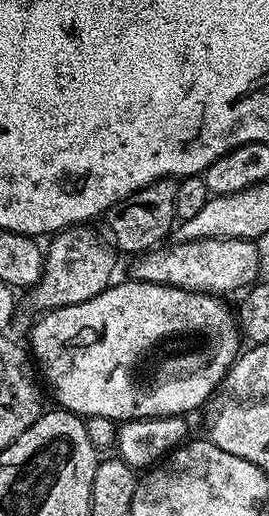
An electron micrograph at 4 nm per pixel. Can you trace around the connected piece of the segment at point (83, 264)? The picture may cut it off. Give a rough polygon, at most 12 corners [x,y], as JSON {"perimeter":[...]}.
{"perimeter":[[89,227],[61,230],[45,249],[37,311],[108,289],[115,253]]}

